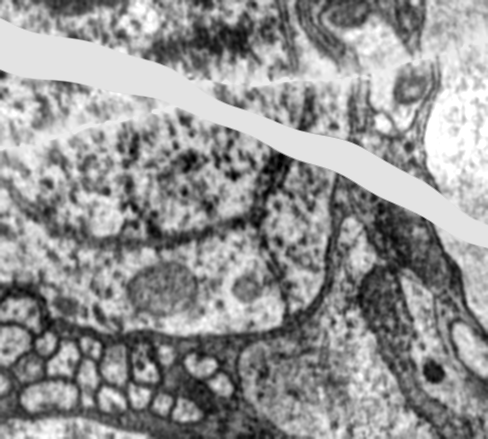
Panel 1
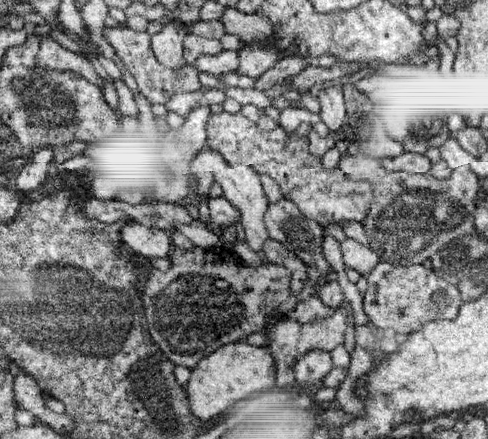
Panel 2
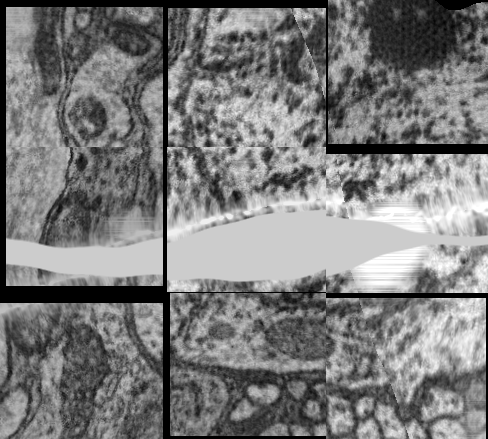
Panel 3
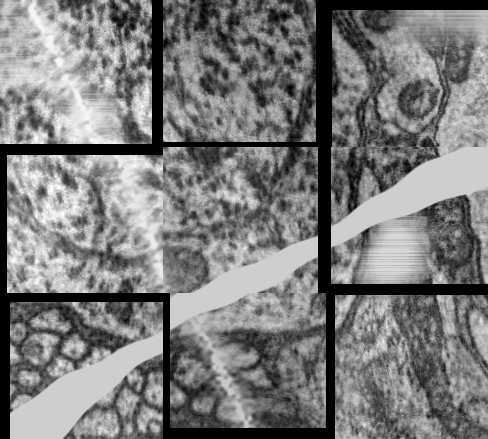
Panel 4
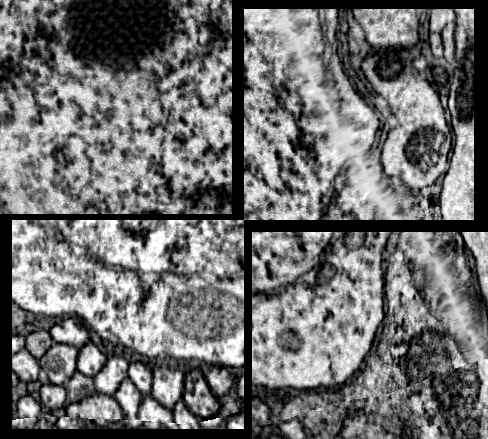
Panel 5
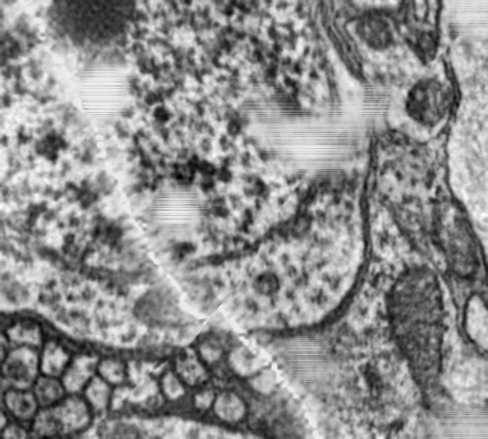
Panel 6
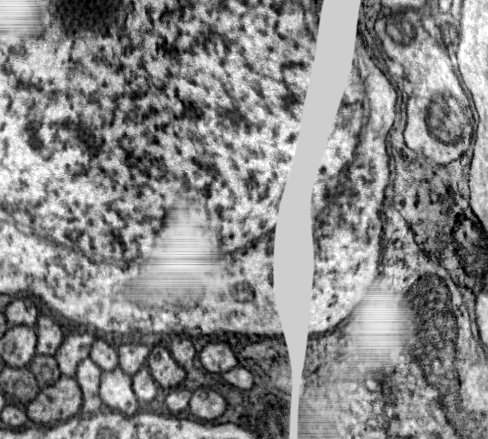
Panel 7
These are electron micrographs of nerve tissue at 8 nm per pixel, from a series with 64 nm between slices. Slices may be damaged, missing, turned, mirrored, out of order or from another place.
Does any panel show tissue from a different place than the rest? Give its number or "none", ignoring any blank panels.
2

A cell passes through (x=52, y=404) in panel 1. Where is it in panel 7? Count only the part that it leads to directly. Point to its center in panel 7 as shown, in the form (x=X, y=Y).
(x=60, y=402)

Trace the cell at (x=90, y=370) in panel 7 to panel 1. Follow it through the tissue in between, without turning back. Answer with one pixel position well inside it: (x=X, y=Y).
(x=87, y=378)

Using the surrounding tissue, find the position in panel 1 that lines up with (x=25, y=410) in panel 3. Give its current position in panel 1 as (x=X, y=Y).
(x=451, y=339)

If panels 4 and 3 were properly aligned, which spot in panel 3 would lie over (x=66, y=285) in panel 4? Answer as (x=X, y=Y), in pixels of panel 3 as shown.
(x=432, y=346)

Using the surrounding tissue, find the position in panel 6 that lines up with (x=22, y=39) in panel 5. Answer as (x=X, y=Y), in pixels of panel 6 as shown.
(x=20, y=28)

